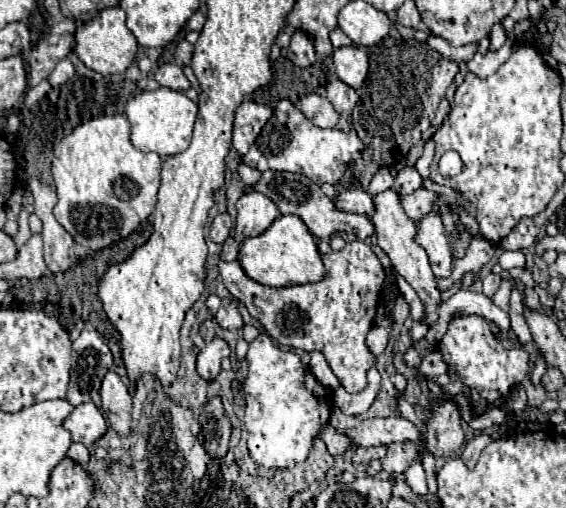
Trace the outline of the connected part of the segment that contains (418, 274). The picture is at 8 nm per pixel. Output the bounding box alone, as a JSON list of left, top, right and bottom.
[369,188,441,326]

